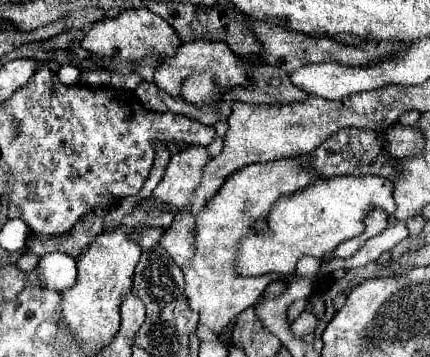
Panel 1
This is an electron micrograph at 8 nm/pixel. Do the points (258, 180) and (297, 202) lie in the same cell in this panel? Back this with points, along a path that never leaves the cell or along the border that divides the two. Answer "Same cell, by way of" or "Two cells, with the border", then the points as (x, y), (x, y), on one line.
Two cells, with the border (266, 219), (272, 205), (280, 197), (293, 194), (297, 190), (302, 190), (305, 186), (314, 183), (318, 177)

